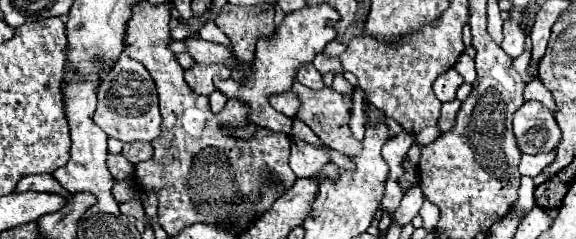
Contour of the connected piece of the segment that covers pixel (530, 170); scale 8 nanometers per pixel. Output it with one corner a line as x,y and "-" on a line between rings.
556,149
546,153
546,155
522,155
520,161
520,173
522,175
538,175
542,173
550,163
556,159

